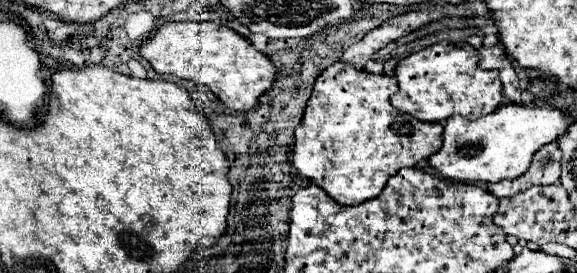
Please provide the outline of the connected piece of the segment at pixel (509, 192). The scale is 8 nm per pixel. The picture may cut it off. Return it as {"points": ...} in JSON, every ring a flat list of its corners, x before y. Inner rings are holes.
{"points":[[550,142,534,154,530,168,522,176,514,180,502,180,496,184,486,184,486,186,490,194,494,194,496,198,504,198,524,192,536,184,556,184,558,178,560,178,560,150,556,142]]}

